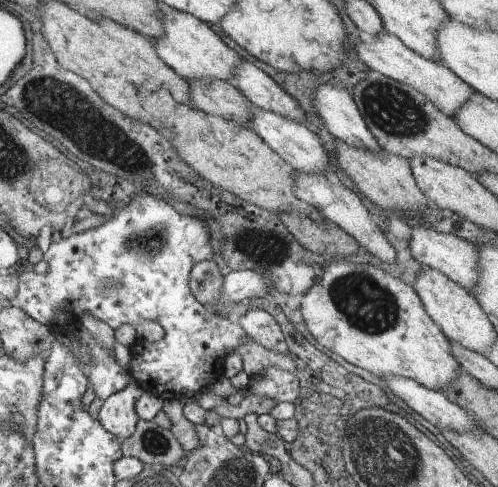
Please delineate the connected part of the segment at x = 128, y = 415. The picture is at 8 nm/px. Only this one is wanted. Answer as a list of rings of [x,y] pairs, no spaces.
[[[135,380],[124,388],[109,396],[102,404],[98,421],[104,430],[117,436],[119,440],[130,438],[136,432],[139,414],[136,414],[136,402],[142,396],[140,384]]]

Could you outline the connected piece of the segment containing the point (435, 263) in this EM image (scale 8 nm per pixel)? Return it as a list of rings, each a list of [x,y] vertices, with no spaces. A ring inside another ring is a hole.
[[[414,223],[412,227],[412,235],[409,241],[412,256],[423,266],[442,272],[452,282],[456,282],[458,286],[462,286],[464,290],[471,292],[471,289],[478,284],[479,280],[479,269],[477,268],[478,244],[468,242],[454,234],[423,228],[418,223]]]

